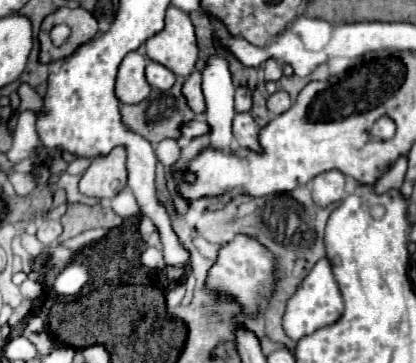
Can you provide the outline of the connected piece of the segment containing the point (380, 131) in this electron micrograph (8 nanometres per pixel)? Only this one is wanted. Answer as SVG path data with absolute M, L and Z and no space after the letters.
M380 118L372 128L372 136L380 138L380 140L386 140L386 138L394 136L394 130L396 130L396 126L390 118Z

